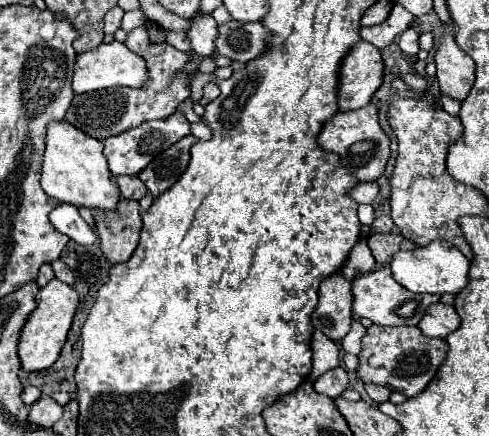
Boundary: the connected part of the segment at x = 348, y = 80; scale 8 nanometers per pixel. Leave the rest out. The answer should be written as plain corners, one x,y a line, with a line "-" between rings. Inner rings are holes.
357,42
343,56
339,66
337,106
339,112
359,110
369,104
373,92
381,86
381,52
369,42

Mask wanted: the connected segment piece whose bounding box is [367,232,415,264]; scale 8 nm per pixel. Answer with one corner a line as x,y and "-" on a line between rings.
393,232
393,234
375,234
367,238
371,254
375,256
377,264
389,264
391,258
401,252
401,250
413,250
415,244
405,240
401,234

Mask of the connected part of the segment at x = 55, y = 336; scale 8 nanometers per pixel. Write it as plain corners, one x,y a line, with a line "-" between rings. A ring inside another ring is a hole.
53,278
45,288
41,288
37,292
35,302
37,302
37,308
27,318
27,322
21,330
21,336
19,336
19,360
21,360
21,368
25,372
45,370
59,358
59,352
61,352
67,332
71,328
75,308
79,304
79,296
69,284
63,284
57,278

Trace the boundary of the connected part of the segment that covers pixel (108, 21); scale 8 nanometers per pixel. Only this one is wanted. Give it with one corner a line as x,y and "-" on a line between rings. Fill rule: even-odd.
115,8
115,10
109,10
107,16
105,16
105,34
115,34
121,26
121,18
123,18
123,10

